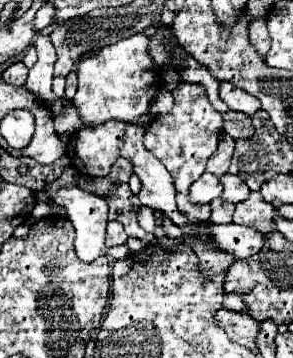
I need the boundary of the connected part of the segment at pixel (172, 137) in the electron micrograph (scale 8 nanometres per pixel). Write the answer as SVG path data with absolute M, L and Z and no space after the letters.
M179 83L179 87L173 91L175 107L171 113L155 117L153 123L145 129L145 147L167 167L175 181L177 189L177 203L179 211L187 213L189 219L205 217L209 219L209 205L205 205L205 213L199 215L199 205L191 203L187 199L189 185L197 181L205 173L207 159L217 151L217 141L223 131L223 119L221 115L211 107L207 93L203 87L193 83Z

